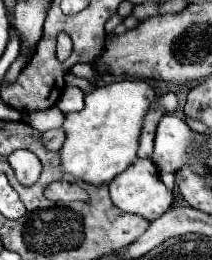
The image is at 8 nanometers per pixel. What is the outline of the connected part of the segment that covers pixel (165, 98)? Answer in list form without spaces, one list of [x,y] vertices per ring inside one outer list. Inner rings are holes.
[[[169,92],[158,99],[158,101],[151,106],[151,109],[155,107],[163,107],[167,110],[168,113],[173,113],[178,106],[178,99],[176,95],[172,92]]]

